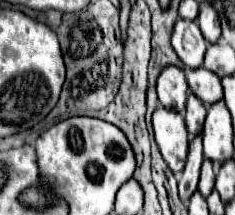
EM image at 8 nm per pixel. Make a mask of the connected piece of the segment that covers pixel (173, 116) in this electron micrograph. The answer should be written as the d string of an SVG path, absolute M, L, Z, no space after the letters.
M159 106L153 112L153 132L167 166L175 174L179 174L185 166L187 138L189 138L183 114L169 110L165 106Z

